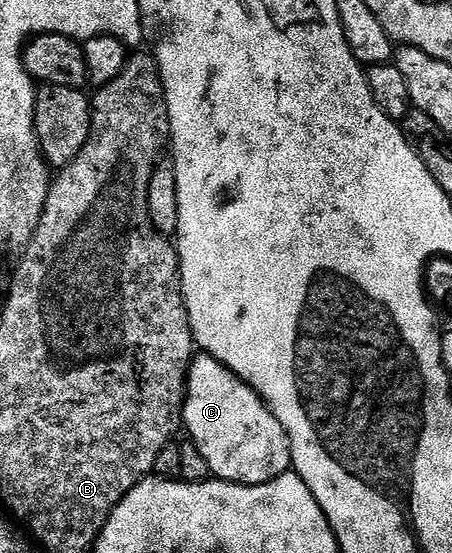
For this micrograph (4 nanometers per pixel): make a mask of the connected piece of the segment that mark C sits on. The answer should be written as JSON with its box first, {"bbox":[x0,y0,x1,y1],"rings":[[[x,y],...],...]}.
{"bbox":[182,354,292,484],"rings":[[[199,354],[192,359],[187,371],[187,399],[183,402],[182,423],[189,435],[190,443],[205,454],[212,477],[228,480],[231,484],[264,484],[281,474],[292,471],[291,443],[277,418],[267,408],[267,403],[255,393],[233,370],[229,370],[220,360]]]}

